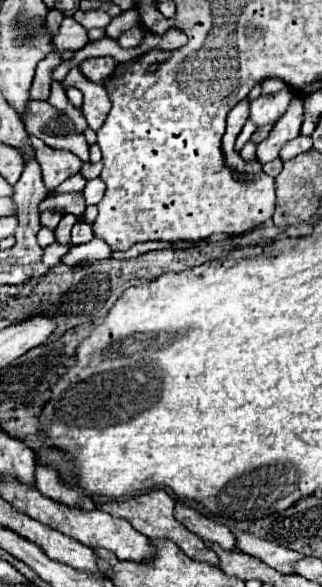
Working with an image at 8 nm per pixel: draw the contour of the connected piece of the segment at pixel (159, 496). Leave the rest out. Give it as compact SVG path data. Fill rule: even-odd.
M157 489L157 491L151 491L151 493L145 493L145 495L137 495L137 497L131 497L127 501L109 501L105 505L99 505L99 509L107 511L109 515L113 517L123 517L127 521L131 521L131 525L147 535L149 539L171 539L187 557L195 559L195 561L205 561L209 563L211 567L219 567L219 561L217 561L217 555L215 551L211 551L205 541L197 535L193 535L183 523L179 523L175 519L175 501L163 491L163 489Z

